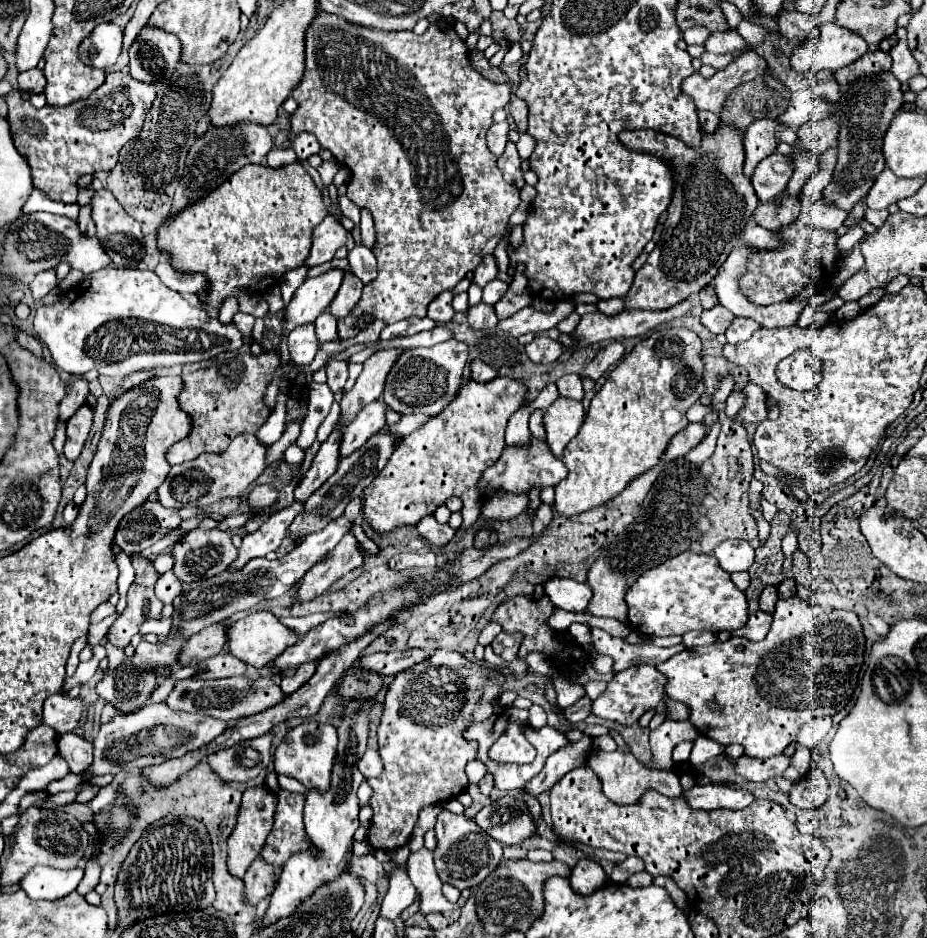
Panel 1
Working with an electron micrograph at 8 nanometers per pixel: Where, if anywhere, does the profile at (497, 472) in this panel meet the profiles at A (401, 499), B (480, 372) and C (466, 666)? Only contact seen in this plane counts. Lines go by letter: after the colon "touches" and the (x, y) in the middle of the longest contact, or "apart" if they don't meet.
A: touches (484, 471)
B: apart
C: apart

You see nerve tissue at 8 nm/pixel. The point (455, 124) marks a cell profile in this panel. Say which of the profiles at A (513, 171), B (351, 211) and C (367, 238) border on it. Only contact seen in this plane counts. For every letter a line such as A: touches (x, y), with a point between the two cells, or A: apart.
A: touches (504, 178)
B: touches (352, 201)
C: touches (373, 223)

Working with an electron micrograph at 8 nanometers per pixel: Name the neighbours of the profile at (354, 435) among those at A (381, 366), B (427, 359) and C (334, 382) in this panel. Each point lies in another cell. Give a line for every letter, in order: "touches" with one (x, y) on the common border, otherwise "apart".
A: touches (359, 410)
B: touches (386, 402)
C: apart

